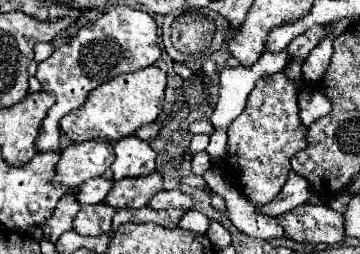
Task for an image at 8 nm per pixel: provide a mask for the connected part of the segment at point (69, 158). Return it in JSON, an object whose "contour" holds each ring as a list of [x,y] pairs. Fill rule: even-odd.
{"contour":[[[105,139],[71,143],[61,151],[55,183],[67,185],[71,189],[79,187],[87,179],[101,177],[111,167],[113,159],[113,145]]]}

